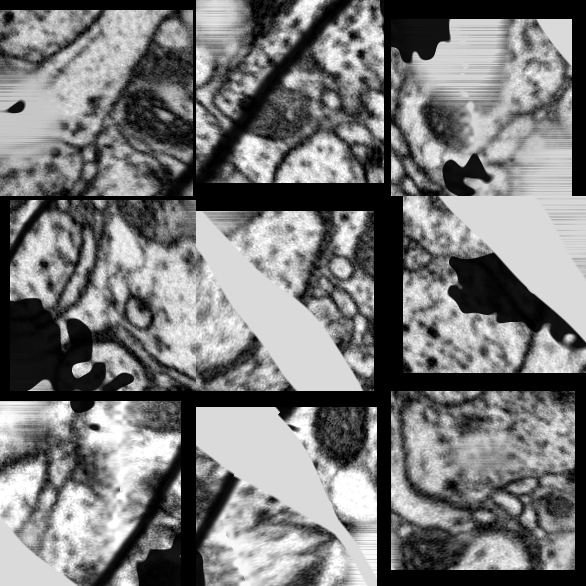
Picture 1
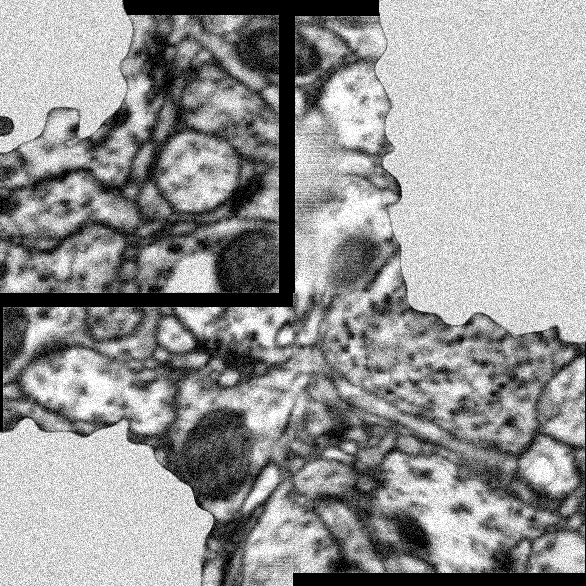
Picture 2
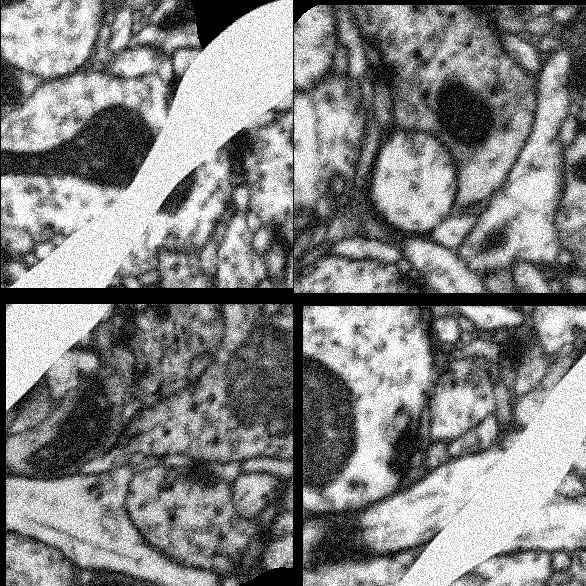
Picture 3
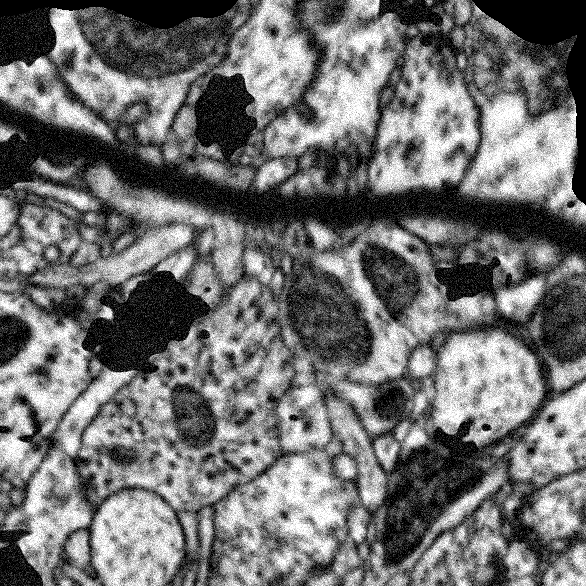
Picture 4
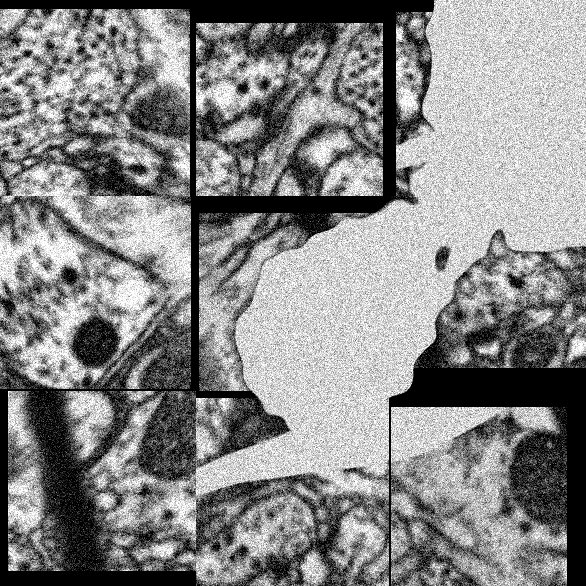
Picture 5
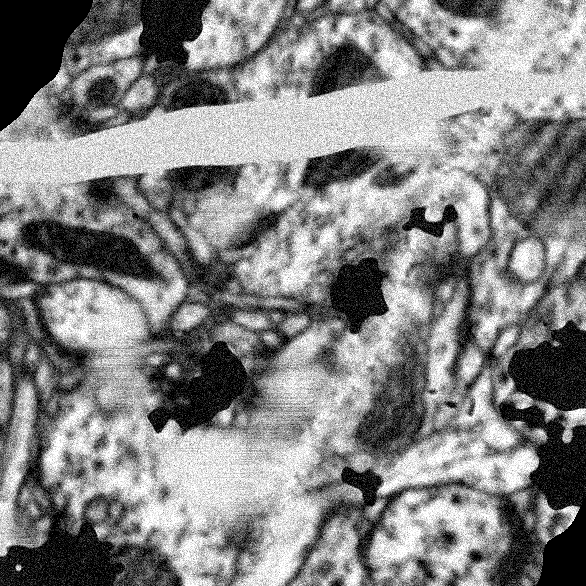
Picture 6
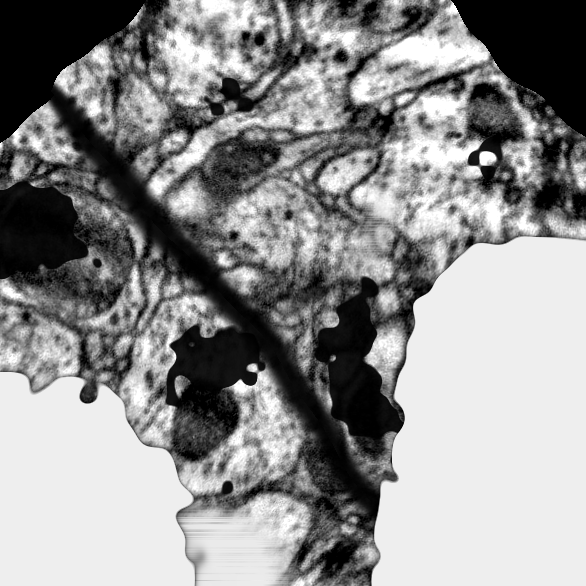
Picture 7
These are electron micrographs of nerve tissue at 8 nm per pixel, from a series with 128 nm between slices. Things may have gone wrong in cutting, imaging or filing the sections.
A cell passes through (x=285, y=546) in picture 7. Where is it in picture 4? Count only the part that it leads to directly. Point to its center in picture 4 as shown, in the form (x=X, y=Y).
(x=485, y=390)

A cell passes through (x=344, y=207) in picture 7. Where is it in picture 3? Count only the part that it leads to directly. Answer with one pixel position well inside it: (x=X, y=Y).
(x=462, y=395)

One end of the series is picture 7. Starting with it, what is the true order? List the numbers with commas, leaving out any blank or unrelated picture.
7, 6, 3, 1, 5, 2, 4

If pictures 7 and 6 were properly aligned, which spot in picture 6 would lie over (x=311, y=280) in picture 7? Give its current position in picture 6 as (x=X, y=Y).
(x=266, y=352)

